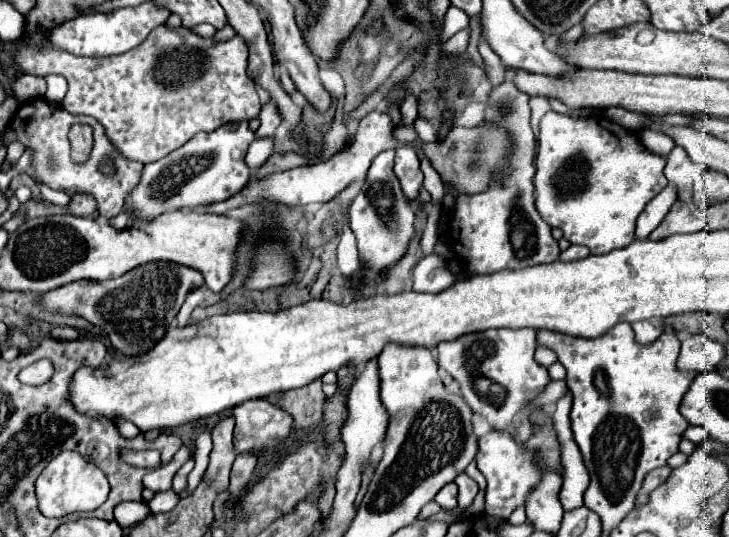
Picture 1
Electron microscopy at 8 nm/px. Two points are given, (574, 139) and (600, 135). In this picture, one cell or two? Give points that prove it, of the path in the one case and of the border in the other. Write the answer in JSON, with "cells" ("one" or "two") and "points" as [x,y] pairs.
{"cells":"one","points":[[587,135]]}

